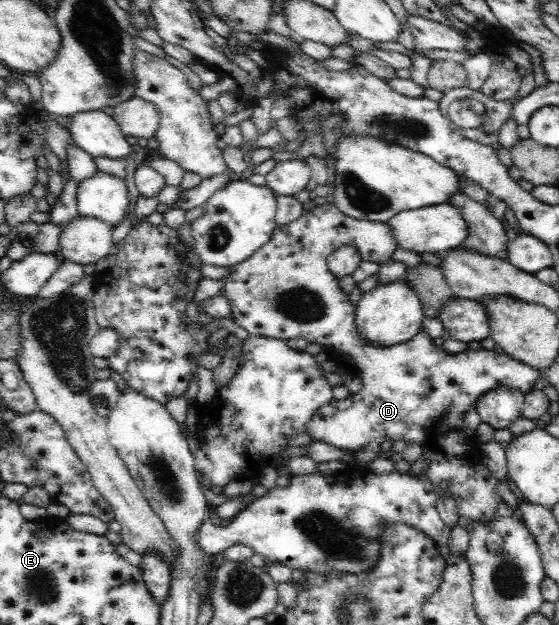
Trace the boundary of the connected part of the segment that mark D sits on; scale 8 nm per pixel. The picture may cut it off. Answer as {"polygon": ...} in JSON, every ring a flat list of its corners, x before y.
{"polygon":[[332,203,322,204,322,206,315,206,310,211,304,211,302,215,298,216,297,220,290,222,286,225,278,225,277,228,274,228,272,231,271,240,268,240,268,243,265,243,258,251,255,251,249,258,246,258,243,262,239,264,226,267,228,273,225,276,221,277,223,284,218,292,218,295,226,297,229,306,229,316,234,323,239,327,242,327,247,333,248,336,262,336,266,338,280,338,285,341,290,340,290,338,306,338,306,340,314,344,320,344,323,346,330,346,332,350,336,350,338,354,342,352,344,354,343,358,352,358,356,362,356,366,360,368,362,372,362,382,363,388,357,393,350,394,345,399,335,399,333,398,320,406,312,416,310,420,304,424,304,432,308,434,314,441,324,441,326,444,331,444,336,446,336,448,348,449,349,451,358,450,362,446,368,446,368,444,381,444,384,440,406,440,406,442,416,442,420,444,423,448,422,458,426,459,430,463,430,467,425,470,425,475,428,477,428,480,433,484,433,487,436,491,446,492,451,494,457,500,457,509,459,513,469,520,480,520,480,522,491,521,494,518,494,510,496,510,496,504,500,502,500,493,498,493,498,485,496,485,497,478,484,466,481,462,479,451,478,451,478,439,474,437,473,439,466,439,464,435,464,428,462,428,462,418,463,412,470,410,472,404,478,400,478,396,486,394,488,390,495,390,502,386,509,386,510,388,517,388,521,390,524,394,532,391,532,386,534,386,534,381,538,378,538,369,532,368,529,364,520,362,515,358,512,358,509,354,496,353,494,349,481,351,473,350,464,350,458,353,447,353,442,349,441,344,433,340,424,330,420,330,418,333,414,334,410,340,406,342,395,344,389,347,376,347,370,345,366,341,362,341,358,337,355,328,355,306,348,301,348,296,344,295,342,291,338,288,337,278,330,273,328,269,327,260,328,258,342,246,353,246,356,248,357,254,361,257,362,262,372,262,378,264,379,266,389,262,393,258,393,254,400,248,394,235,392,235,392,227,387,223,382,222,371,222,368,220,355,220,350,216,345,216,342,212,338,211,338,208]]}

